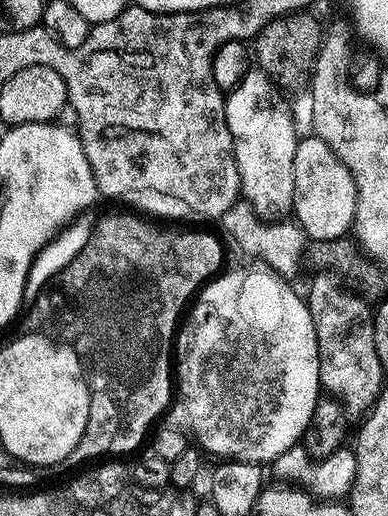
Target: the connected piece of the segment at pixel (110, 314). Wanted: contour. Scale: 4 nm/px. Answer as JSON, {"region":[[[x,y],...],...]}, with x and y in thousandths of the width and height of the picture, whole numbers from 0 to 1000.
{"region":[[[314,411],[325,413],[284,413],[255,424],[211,484],[101,564],[88,593],[64,601],[62,626],[70,640],[85,641],[170,630],[168,659],[186,665],[211,700],[222,742],[232,748],[232,775],[271,781],[302,800],[302,824],[294,824],[281,868],[289,882],[340,876],[374,847],[379,853],[399,822],[394,816],[436,795],[443,783],[443,686],[474,601],[521,554],[575,519],[572,475],[546,453],[466,452],[459,440],[415,444],[394,436],[407,432],[353,411]]]}

